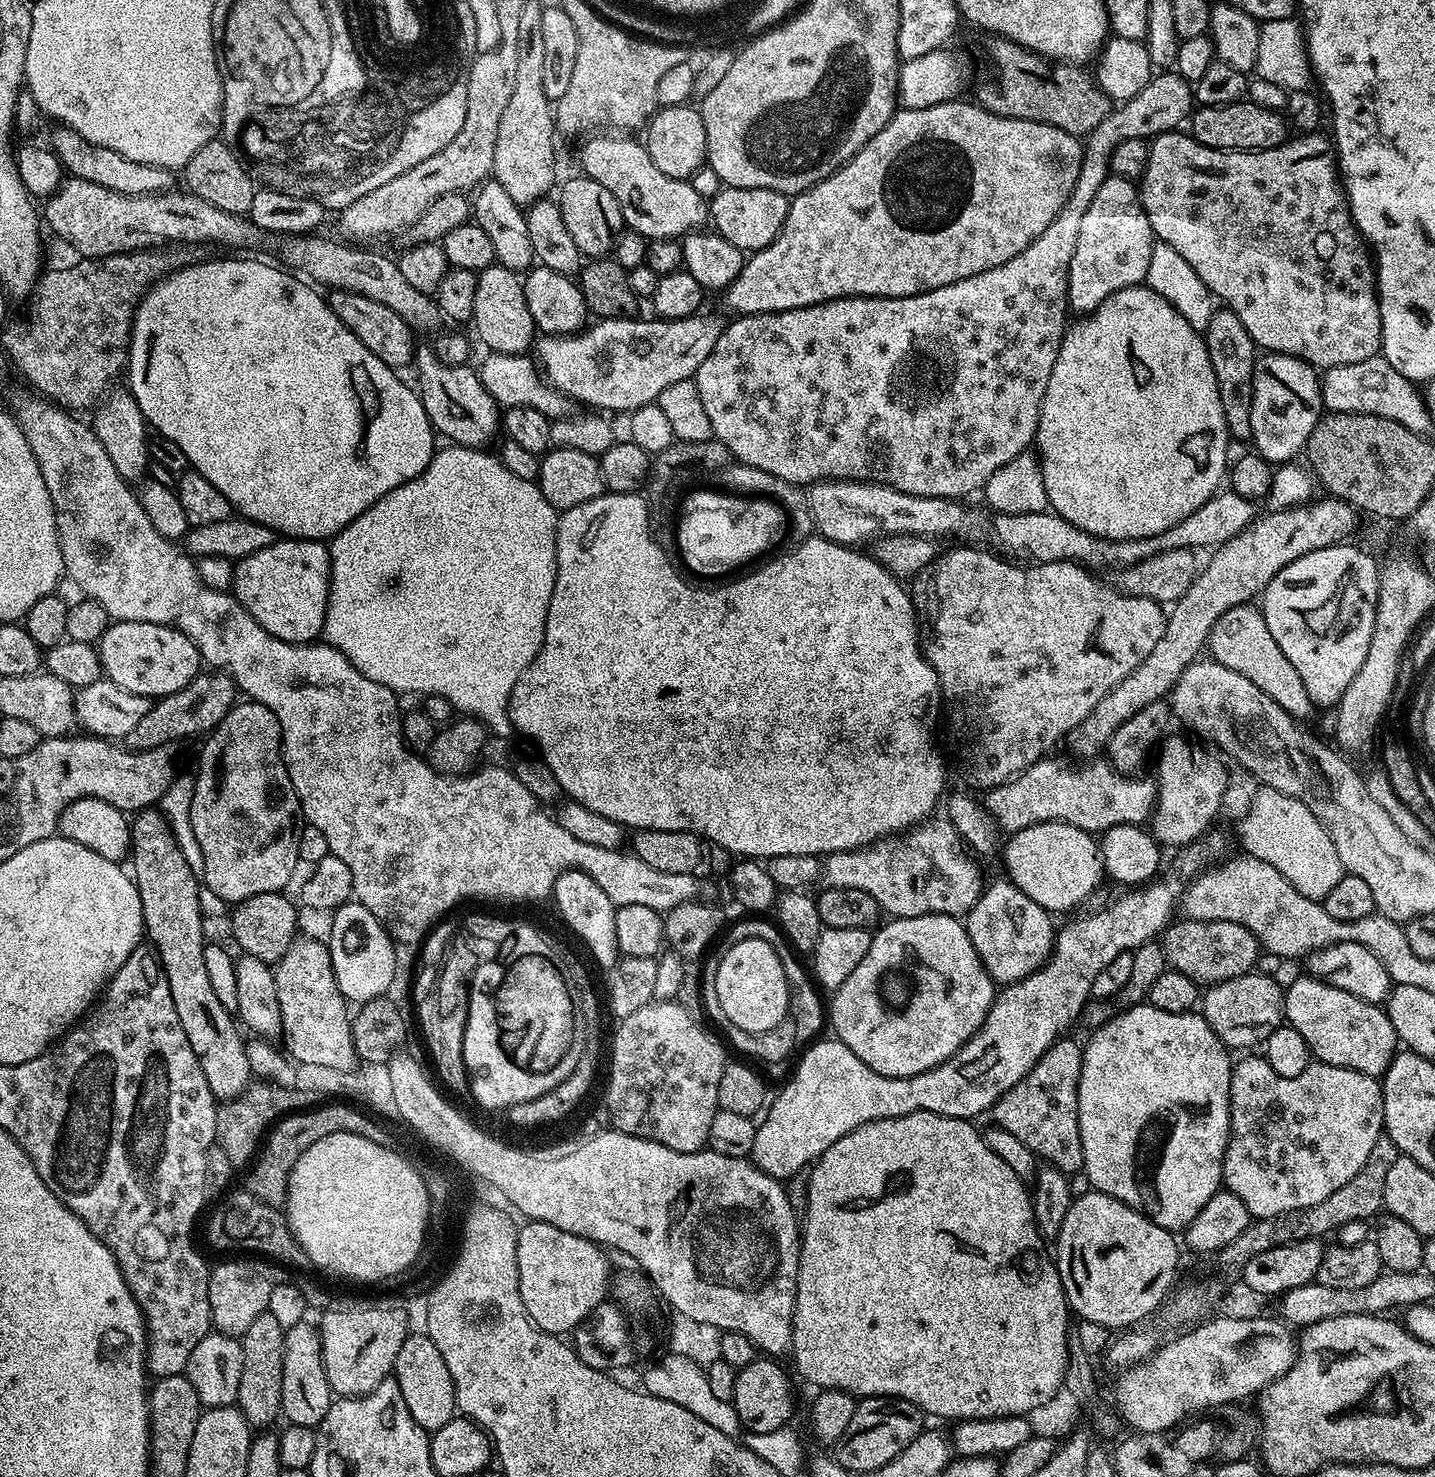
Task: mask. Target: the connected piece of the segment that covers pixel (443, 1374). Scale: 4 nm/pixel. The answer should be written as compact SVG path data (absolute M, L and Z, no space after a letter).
M410 1334L406 1342L402 1342L402 1350L398 1350L394 1378L398 1382L398 1390L402 1390L402 1398L406 1398L410 1418L414 1418L414 1422L418 1422L418 1426L425 1428L428 1433L437 1432L457 1415L452 1375L450 1370L446 1370L446 1362L442 1362L442 1354L438 1354L438 1346L434 1346L434 1342L426 1334Z

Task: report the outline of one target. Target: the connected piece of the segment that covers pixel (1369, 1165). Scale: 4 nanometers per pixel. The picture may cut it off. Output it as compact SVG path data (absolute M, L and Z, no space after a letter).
M1380 1135L1378 1142L1374 1142L1374 1150L1370 1150L1370 1158L1366 1158L1366 1166L1362 1166L1362 1170L1358 1170L1358 1174L1354 1174L1354 1178L1350 1178L1346 1186L1334 1190L1334 1194L1318 1202L1318 1206L1286 1210L1286 1214L1262 1218L1249 1224L1246 1230L1242 1230L1242 1234L1238 1234L1238 1238L1234 1238L1234 1242L1230 1242L1230 1246L1218 1253L1221 1266L1228 1272L1239 1273L1246 1262L1250 1262L1254 1254L1262 1254L1262 1250L1274 1250L1278 1246L1290 1246L1303 1240L1320 1240L1324 1236L1331 1237L1348 1222L1371 1221L1371 1216L1375 1217L1384 1208L1386 1174L1401 1155L1398 1146L1394 1146L1388 1135Z

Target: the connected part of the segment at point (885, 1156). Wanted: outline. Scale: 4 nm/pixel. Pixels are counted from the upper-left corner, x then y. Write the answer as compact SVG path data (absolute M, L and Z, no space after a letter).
M915 1112L914 1114L906 1114L898 1118L875 1120L869 1124L858 1126L858 1130L838 1138L838 1142L834 1142L834 1146L830 1146L830 1150L822 1153L819 1160L811 1165L812 1180L808 1183L808 1211L803 1213L802 1216L800 1265L798 1266L796 1305L794 1306L794 1318L792 1319L792 1347L790 1354L796 1358L796 1366L801 1374L810 1383L817 1384L815 1386L817 1389L837 1388L839 1392L850 1392L860 1398L896 1396L900 1400L905 1400L914 1406L918 1406L921 1412L929 1417L941 1416L944 1420L959 1422L961 1420L998 1418L999 1416L1028 1416L1036 1406L1042 1405L1060 1388L1065 1386L1068 1368L1068 1333L1070 1331L1068 1316L1070 1317L1070 1309L1068 1299L1064 1293L1064 1287L1060 1281L1060 1271L1057 1270L1053 1257L1049 1253L1048 1256L1044 1253L1046 1240L1041 1235L1039 1226L1036 1224L1033 1197L1030 1195L1029 1189L1024 1189L1027 1188L1025 1181L1020 1180L1018 1174L1014 1174L1014 1170L1010 1170L1010 1166L1006 1166L1006 1162L1002 1162L1002 1158L998 1158L998 1154L994 1154L994 1150L990 1150L990 1146L986 1146L981 1129L979 1127L976 1129L974 1125L975 1123L972 1120L959 1120L958 1118L950 1118L942 1114L934 1114L933 1112Z

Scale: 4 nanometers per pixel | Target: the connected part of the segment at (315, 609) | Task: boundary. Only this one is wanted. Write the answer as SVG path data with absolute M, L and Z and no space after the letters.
M277 539L276 543L235 561L236 573L232 578L231 595L236 597L244 609L274 638L285 640L288 644L310 644L321 639L328 605L332 559L328 553L328 544L318 540Z

